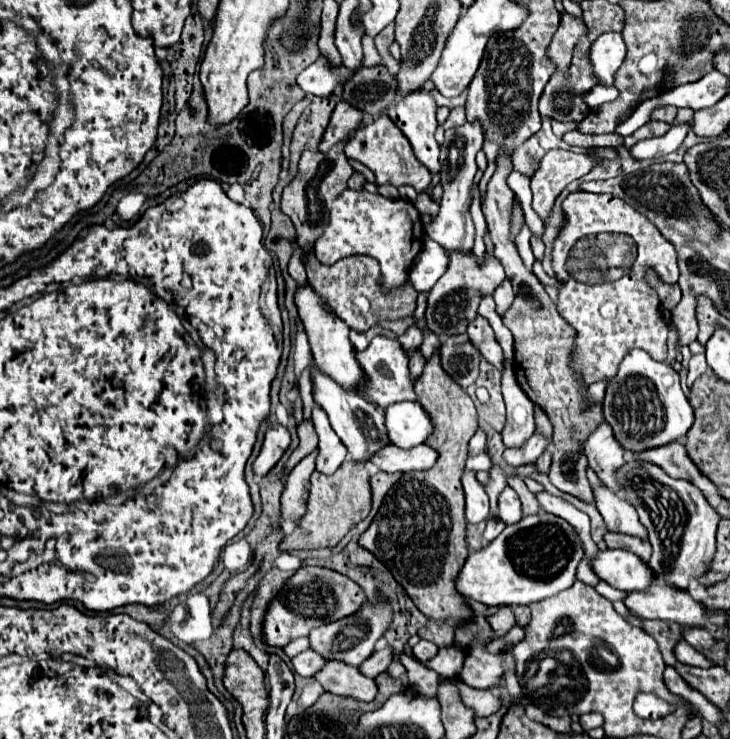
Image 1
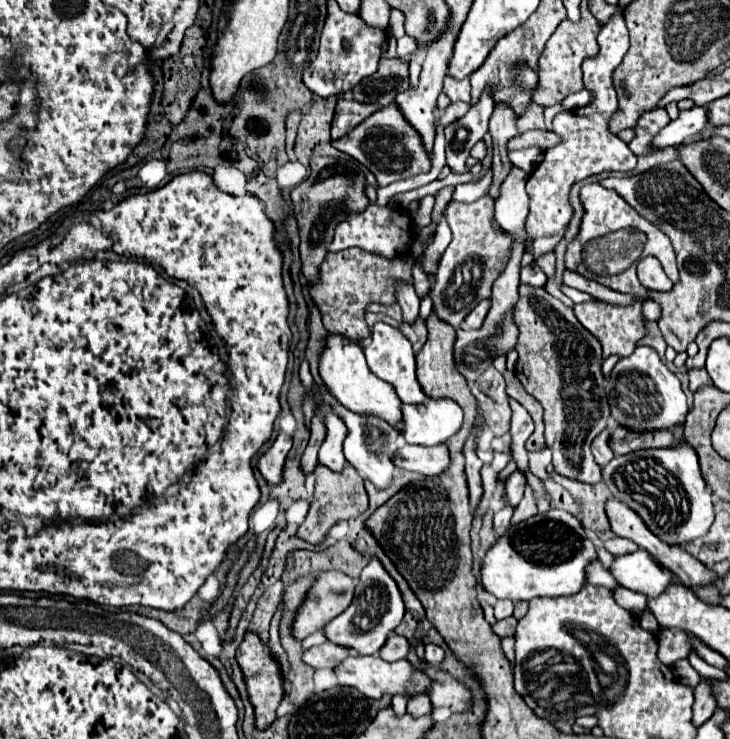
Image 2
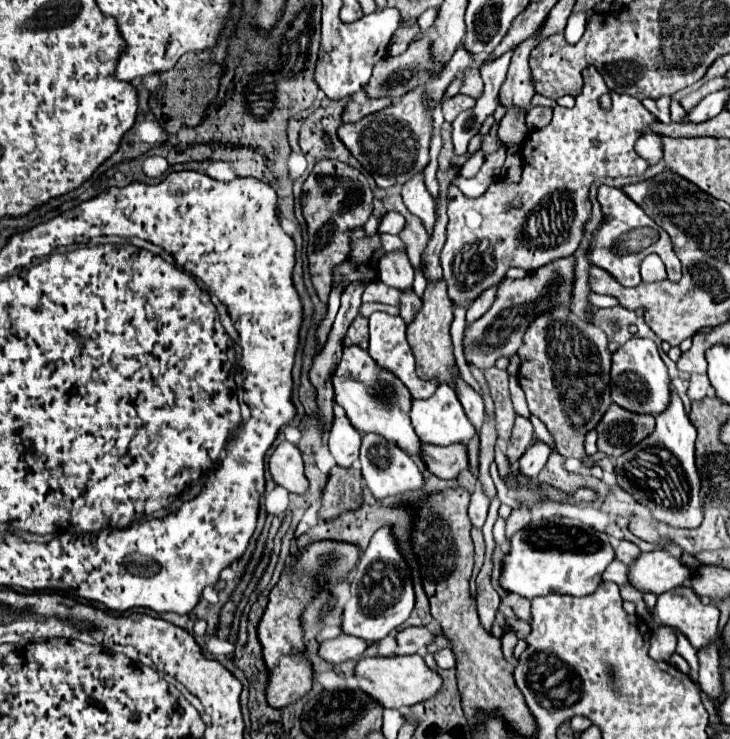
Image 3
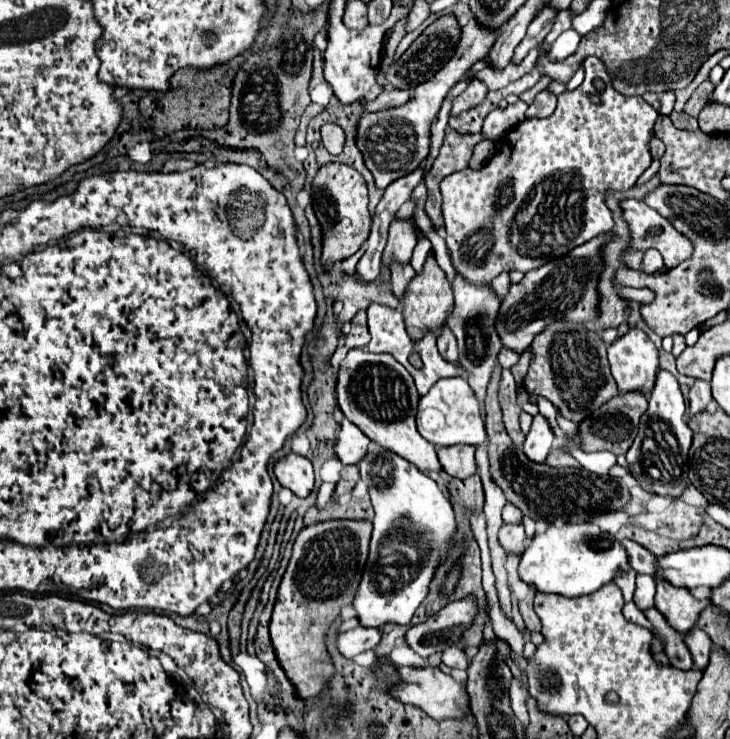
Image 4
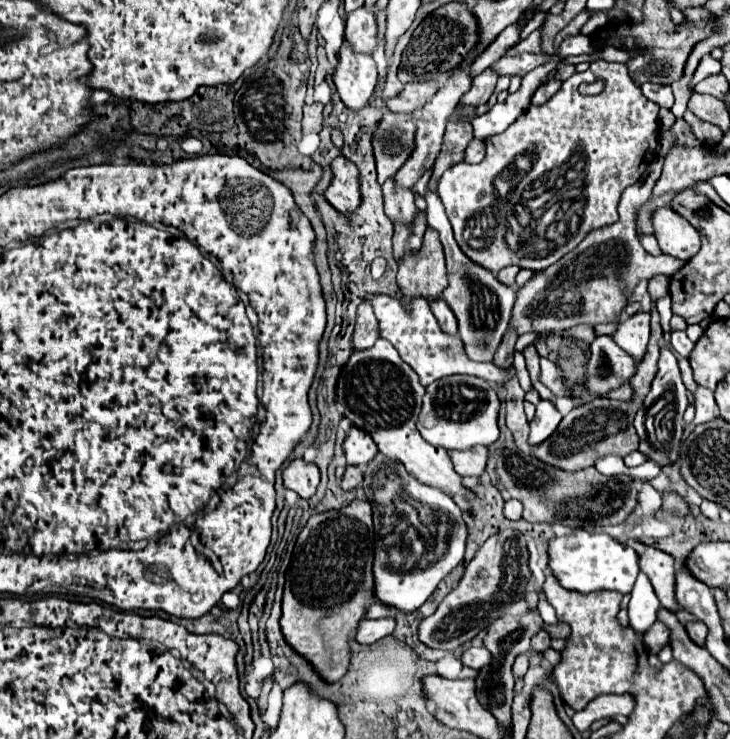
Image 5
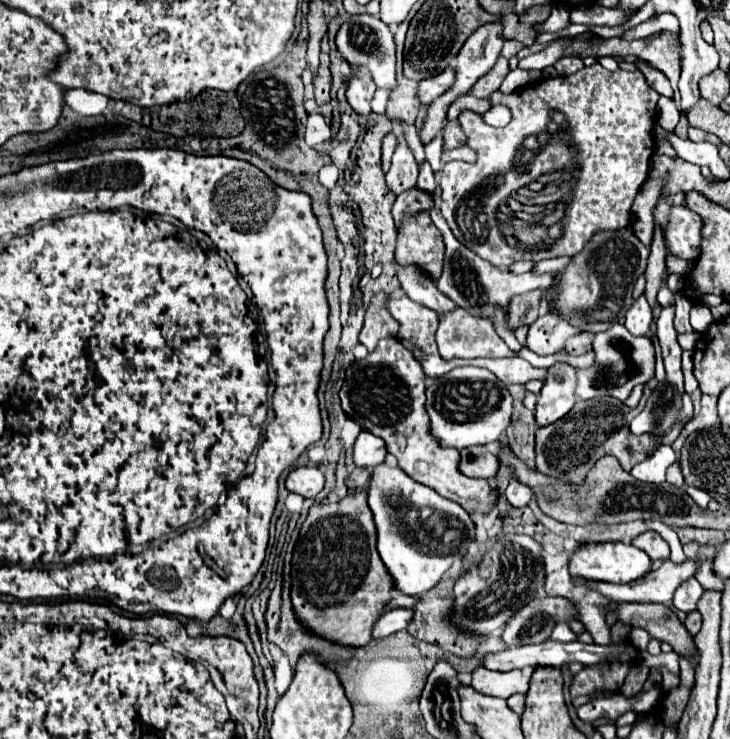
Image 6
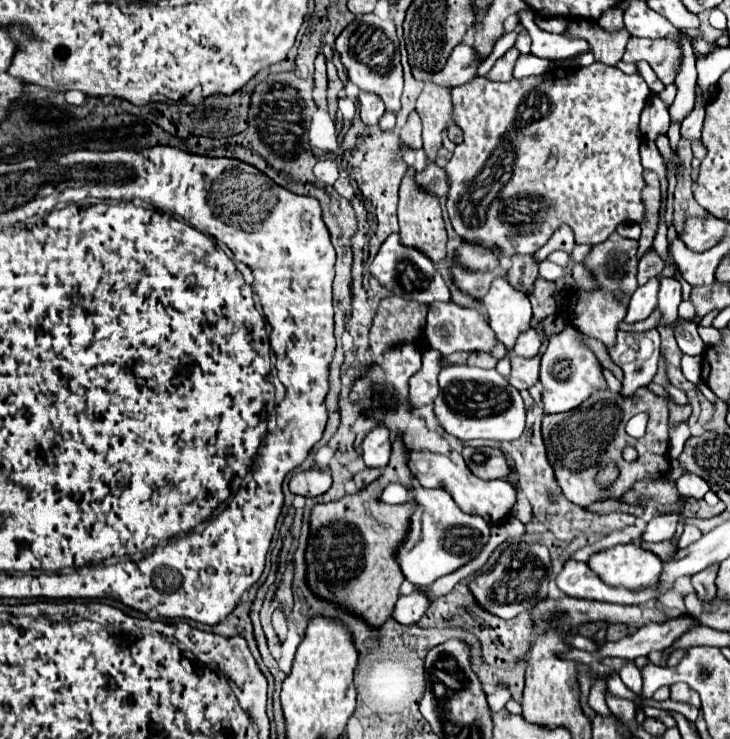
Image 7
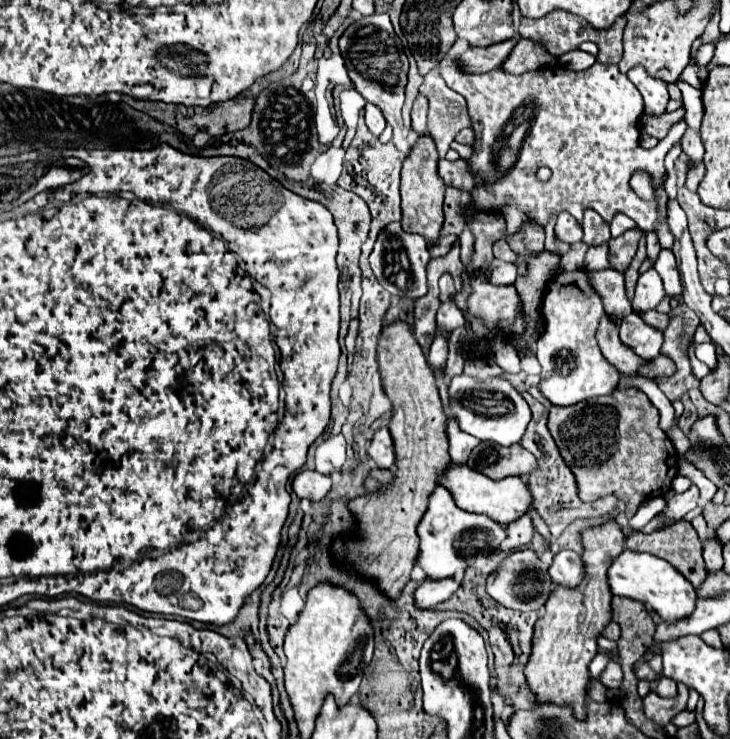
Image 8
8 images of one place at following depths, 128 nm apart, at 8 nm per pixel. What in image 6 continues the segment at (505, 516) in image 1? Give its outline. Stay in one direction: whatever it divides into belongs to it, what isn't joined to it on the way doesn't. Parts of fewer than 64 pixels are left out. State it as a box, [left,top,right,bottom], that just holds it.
[536,362,576,426]

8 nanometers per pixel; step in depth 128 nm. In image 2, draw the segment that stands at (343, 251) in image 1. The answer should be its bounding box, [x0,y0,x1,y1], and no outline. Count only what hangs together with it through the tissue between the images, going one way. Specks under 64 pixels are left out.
[328,204,412,258]

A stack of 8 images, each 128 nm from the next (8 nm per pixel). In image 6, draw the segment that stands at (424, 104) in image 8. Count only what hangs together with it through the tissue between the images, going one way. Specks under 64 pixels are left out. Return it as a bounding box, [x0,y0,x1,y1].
[386,132,418,194]

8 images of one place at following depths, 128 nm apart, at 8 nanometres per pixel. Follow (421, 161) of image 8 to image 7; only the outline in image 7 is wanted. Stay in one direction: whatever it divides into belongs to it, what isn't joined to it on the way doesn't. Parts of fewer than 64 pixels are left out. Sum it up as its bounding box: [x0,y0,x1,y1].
[398,168,446,264]

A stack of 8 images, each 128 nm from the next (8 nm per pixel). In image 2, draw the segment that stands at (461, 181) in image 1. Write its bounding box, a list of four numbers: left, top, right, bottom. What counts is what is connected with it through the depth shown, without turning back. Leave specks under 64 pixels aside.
[444,88,494,172]

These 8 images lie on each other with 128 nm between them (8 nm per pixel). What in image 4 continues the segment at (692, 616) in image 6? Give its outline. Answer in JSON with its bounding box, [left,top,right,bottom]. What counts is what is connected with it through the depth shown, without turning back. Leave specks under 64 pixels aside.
[684,626,712,670]

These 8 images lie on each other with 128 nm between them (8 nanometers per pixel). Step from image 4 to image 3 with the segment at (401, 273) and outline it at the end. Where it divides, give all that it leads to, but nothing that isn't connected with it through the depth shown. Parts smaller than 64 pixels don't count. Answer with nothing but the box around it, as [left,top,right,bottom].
[400,288,420,324]

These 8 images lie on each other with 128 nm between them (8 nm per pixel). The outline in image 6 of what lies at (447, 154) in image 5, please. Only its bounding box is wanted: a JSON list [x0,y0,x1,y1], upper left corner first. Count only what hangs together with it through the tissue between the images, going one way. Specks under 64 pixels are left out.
[444,120,466,150]

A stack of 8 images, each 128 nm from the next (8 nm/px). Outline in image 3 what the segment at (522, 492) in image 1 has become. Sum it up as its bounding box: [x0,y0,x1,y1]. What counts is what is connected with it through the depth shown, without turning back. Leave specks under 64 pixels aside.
[506,504,530,538]

